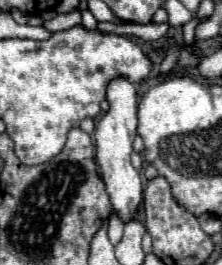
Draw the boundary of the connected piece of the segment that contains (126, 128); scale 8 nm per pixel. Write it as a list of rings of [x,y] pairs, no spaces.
[[[112,78],[106,86],[106,100],[110,104],[108,112],[100,118],[94,138],[96,138],[96,162],[100,166],[106,192],[110,196],[114,212],[128,222],[134,212],[138,210],[142,202],[142,180],[138,176],[138,170],[130,164],[132,154],[132,142],[136,138],[136,104],[138,104],[138,90],[136,84],[132,84],[128,78]]]

